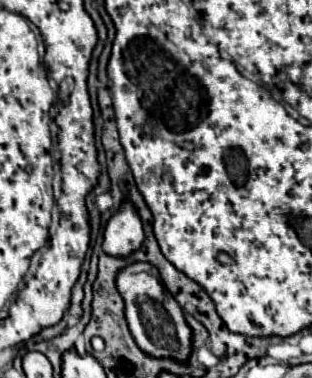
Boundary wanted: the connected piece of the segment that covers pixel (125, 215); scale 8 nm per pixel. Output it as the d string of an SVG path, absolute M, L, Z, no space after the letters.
M123 203L119 213L111 217L105 229L105 239L103 239L103 251L107 255L117 255L117 257L129 257L133 251L137 251L143 243L143 227L141 219L135 213L131 203Z

